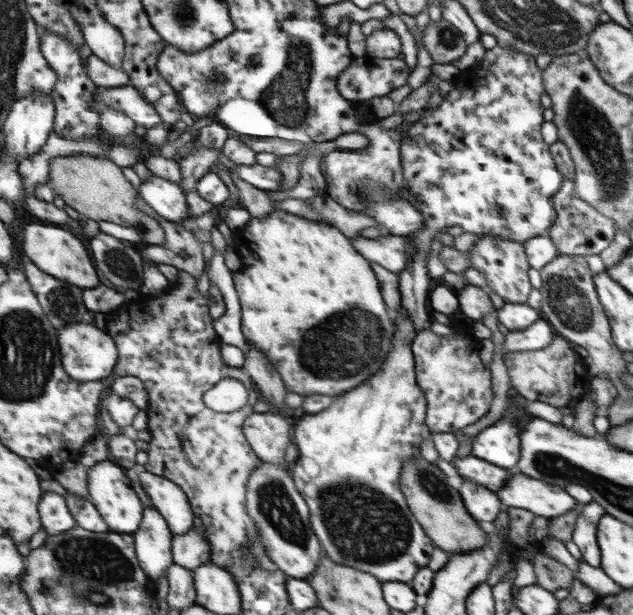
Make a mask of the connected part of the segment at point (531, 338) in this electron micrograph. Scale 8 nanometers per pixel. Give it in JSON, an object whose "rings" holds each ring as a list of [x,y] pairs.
{"rings":[[[540,318],[525,330],[509,330],[505,335],[502,352],[537,350],[547,346],[554,337],[552,326]]]}

